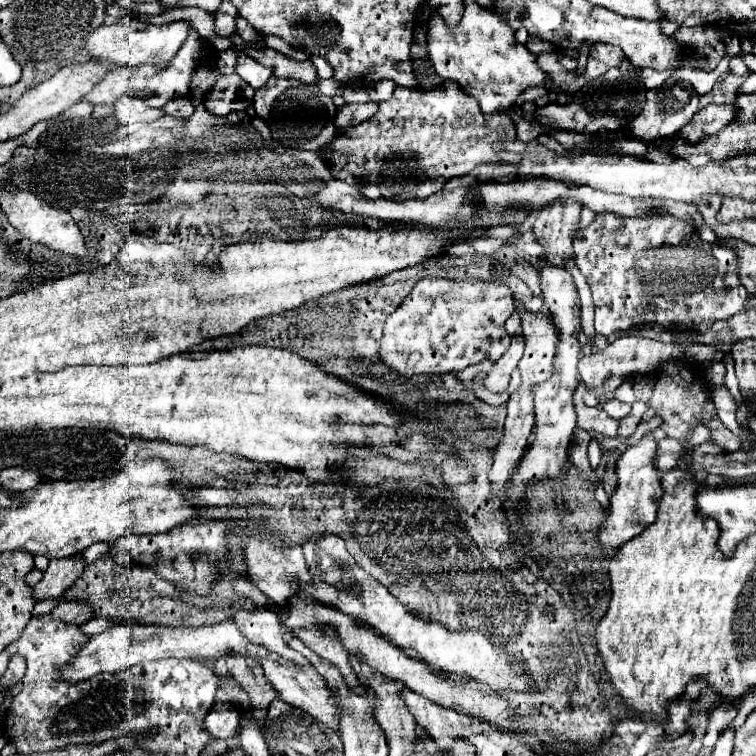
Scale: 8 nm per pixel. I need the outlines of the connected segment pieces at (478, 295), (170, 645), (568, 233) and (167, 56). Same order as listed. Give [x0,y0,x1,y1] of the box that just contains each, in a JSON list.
[[380,281,514,377],[58,621,282,683],[526,201,582,267],[82,19,190,65]]

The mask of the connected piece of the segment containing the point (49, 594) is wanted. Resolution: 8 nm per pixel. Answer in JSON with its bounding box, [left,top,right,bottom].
[32,557,84,601]

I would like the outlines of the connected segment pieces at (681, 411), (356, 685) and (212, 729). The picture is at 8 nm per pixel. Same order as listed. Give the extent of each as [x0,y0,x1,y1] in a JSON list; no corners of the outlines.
[[648,361,740,451],[300,623,370,697],[204,703,240,739]]

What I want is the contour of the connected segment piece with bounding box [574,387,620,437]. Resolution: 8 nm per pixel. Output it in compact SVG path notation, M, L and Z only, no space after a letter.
M578 387L574 391L574 407L576 407L576 415L578 415L578 425L586 431L602 433L604 437L616 437L620 423L616 419L612 419L610 415L606 415L604 411L600 411L600 409L584 405L582 403L584 391L586 391L584 387Z

